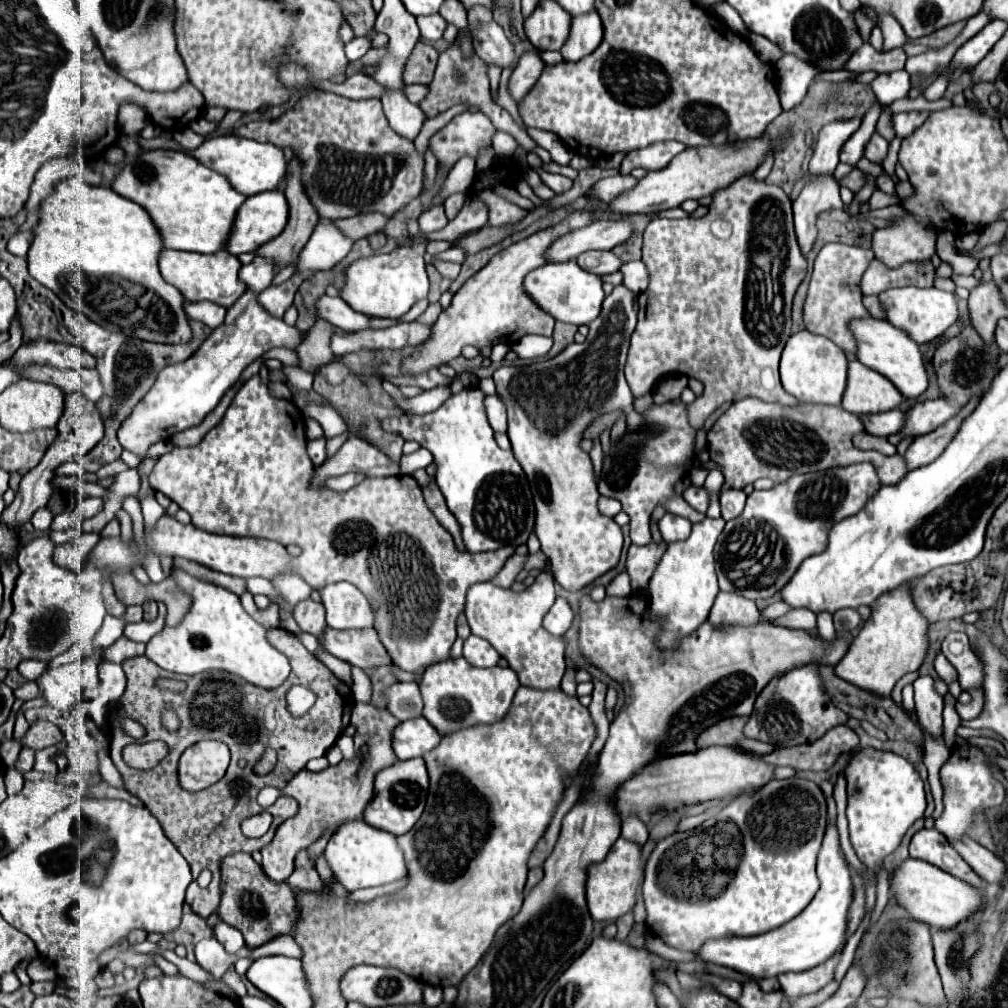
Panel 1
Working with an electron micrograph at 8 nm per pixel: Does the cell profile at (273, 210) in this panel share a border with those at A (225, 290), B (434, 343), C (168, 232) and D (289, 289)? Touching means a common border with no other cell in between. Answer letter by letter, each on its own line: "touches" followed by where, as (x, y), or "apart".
A: touches (230, 252)
B: apart
C: touches (233, 222)
D: apart

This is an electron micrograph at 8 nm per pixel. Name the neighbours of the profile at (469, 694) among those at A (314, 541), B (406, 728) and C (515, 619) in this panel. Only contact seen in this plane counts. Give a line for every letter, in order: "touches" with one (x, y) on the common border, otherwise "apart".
A: touches (432, 664)
B: touches (431, 724)
C: touches (516, 674)

